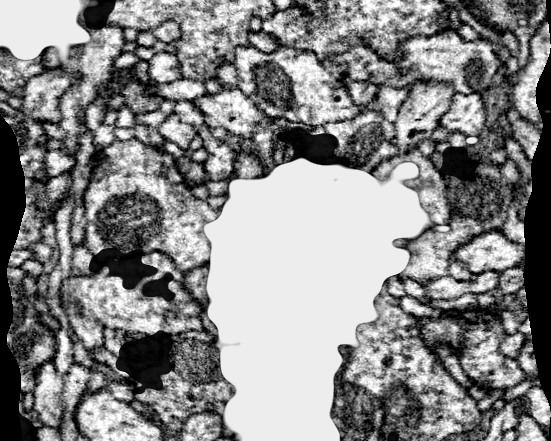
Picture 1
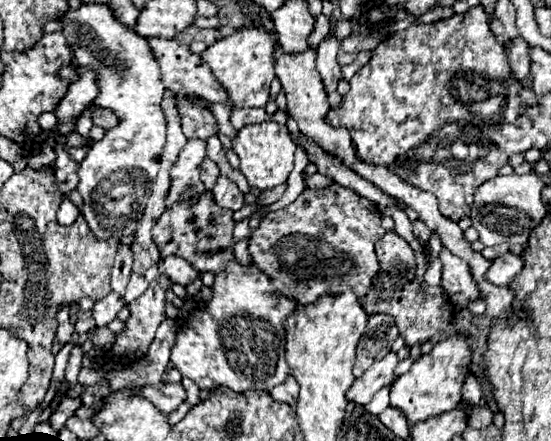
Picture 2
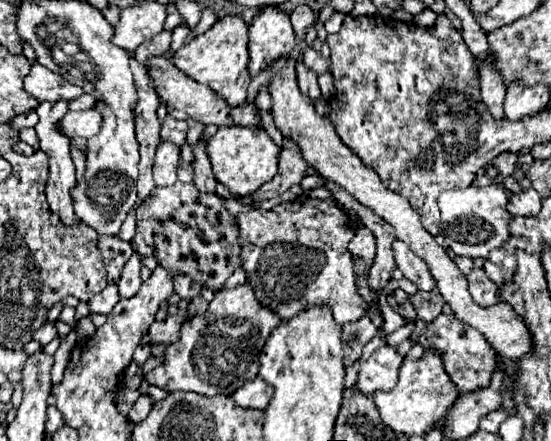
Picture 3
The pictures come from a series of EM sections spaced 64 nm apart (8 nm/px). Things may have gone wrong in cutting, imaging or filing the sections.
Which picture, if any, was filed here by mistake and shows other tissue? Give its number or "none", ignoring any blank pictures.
none

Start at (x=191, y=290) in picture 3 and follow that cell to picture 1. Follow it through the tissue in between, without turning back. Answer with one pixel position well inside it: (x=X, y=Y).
(x=220, y=160)

